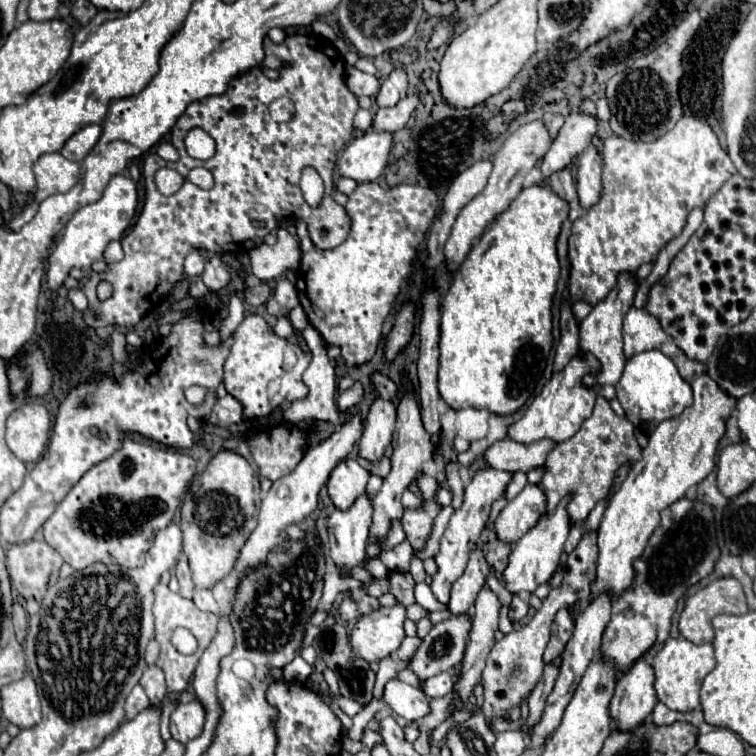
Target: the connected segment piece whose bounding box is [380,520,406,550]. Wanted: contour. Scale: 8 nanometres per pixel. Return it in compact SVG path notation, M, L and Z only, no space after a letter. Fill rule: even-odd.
M390 520L390 530L384 538L384 542L380 542L380 548L382 550L392 550L394 546L398 546L400 542L404 542L404 528L402 528L402 522L400 520Z

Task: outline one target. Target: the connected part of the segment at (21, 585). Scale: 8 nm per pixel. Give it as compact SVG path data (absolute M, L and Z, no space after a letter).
M44 540L14 544L6 552L6 570L12 588L24 600L34 598L36 602L42 602L52 576L60 572L62 564L64 560L60 558L60 554Z

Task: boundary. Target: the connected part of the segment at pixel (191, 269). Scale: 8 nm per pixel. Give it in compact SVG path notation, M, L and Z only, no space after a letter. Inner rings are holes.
M194 250L194 252L190 252L188 256L186 256L186 262L184 262L184 272L186 272L186 276L190 276L190 278L196 278L196 276L200 276L202 274L202 270L204 270L204 254L200 252L200 250Z

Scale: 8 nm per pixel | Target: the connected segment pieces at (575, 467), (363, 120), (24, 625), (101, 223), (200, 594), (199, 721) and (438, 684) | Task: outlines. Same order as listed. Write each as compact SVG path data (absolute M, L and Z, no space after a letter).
M598 394L592 416L582 422L580 430L570 440L556 444L544 462L544 476L538 488L546 494L546 512L552 512L562 498L570 496L570 502L566 504L570 524L574 526L576 522L584 522L600 500L610 498L618 468L626 462L632 462L630 466L634 466L640 460L640 454L642 448L636 442L632 422L616 416L608 400Z
M360 108L356 112L356 116L354 116L354 128L366 132L366 130L370 130L370 126L372 126L372 114L370 114L370 110Z
M14 604L14 612L12 612L12 620L14 620L14 630L16 630L16 638L18 642L22 644L24 638L26 638L26 632L28 632L28 616L26 616L26 610L22 608L22 604Z
M122 174L114 176L110 180L110 184L106 186L102 198L94 204L80 208L66 224L66 230L64 230L60 242L56 244L56 248L52 250L52 254L48 258L48 272L46 272L48 288L54 292L58 288L62 288L62 284L68 278L72 268L90 270L90 264L104 260L104 250L106 250L108 242L120 240L124 236L124 232L128 230L128 226L136 214L136 206L138 206L136 184L128 176L122 176Z
M198 588L196 592L194 592L194 604L200 608L200 610L204 610L204 612L212 612L212 614L218 614L220 612L220 608L218 608L218 602L214 600L214 596L212 596L212 590L208 590L208 588Z
M196 700L188 704L178 704L170 716L172 738L182 744L196 738L202 732L202 726L204 726L204 708Z
M432 676L432 678L428 678L428 682L424 682L424 686L422 686L422 690L424 690L426 694L430 694L432 698L444 696L444 694L448 694L452 688L454 688L452 676Z

